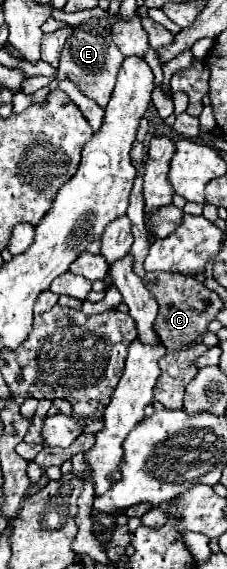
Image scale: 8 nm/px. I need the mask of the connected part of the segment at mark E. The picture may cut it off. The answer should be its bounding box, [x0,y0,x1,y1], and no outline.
[57,19,125,107]

